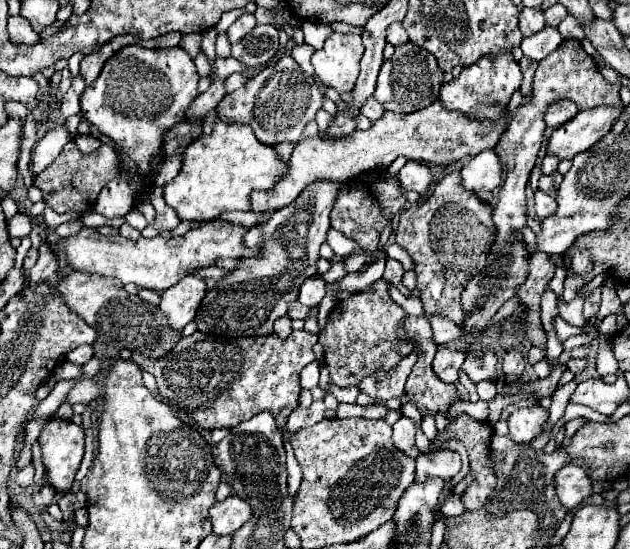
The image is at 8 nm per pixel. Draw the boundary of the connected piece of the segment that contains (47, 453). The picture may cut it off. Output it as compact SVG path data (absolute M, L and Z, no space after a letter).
M51 418L41 430L39 444L49 484L55 490L67 492L83 458L83 426Z

